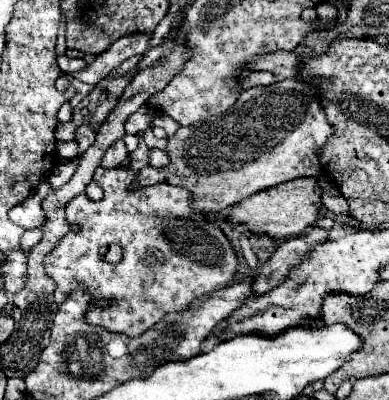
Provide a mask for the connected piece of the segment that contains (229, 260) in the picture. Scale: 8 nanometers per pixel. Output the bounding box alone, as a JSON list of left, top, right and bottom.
[44,166,238,336]

